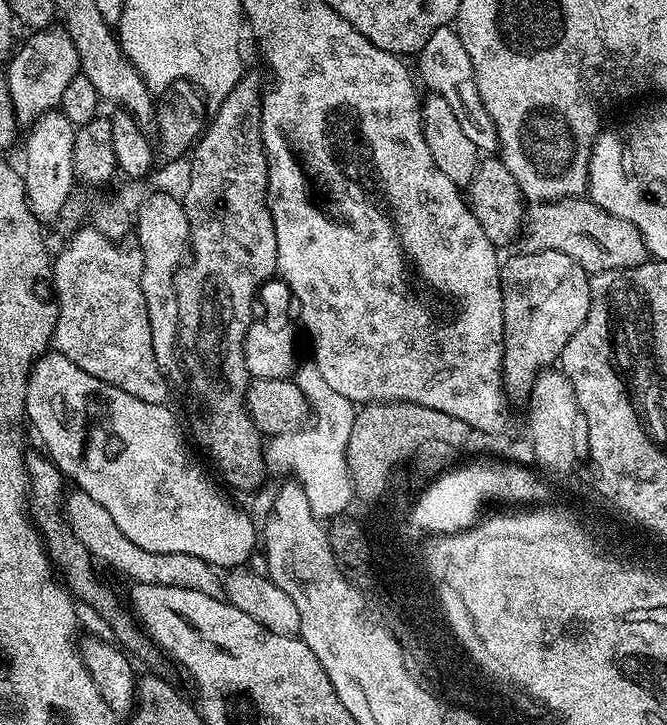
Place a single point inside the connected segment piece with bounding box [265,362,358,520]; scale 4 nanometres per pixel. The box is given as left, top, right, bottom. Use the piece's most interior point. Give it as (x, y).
(316, 455)

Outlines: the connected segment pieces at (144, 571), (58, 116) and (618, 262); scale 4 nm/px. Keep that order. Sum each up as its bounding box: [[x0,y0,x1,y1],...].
[[62,490,222,596],[24,111,77,226],[522,198,650,274]]

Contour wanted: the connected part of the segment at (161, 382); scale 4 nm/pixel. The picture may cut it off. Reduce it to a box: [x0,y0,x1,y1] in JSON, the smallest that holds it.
[53,226,169,404]

